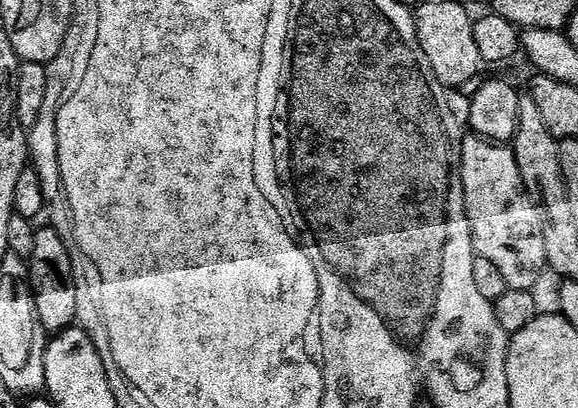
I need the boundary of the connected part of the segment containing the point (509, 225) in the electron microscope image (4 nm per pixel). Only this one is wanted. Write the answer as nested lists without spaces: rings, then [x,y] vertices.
[[[468,134],[462,140],[459,153],[459,176],[464,187],[467,223],[471,227],[469,243],[474,254],[490,261],[501,272],[501,277],[505,277],[510,290],[531,291],[539,279],[539,266],[542,268],[545,263],[545,245],[541,219],[523,184],[521,169],[517,169],[514,150],[480,135]]]

